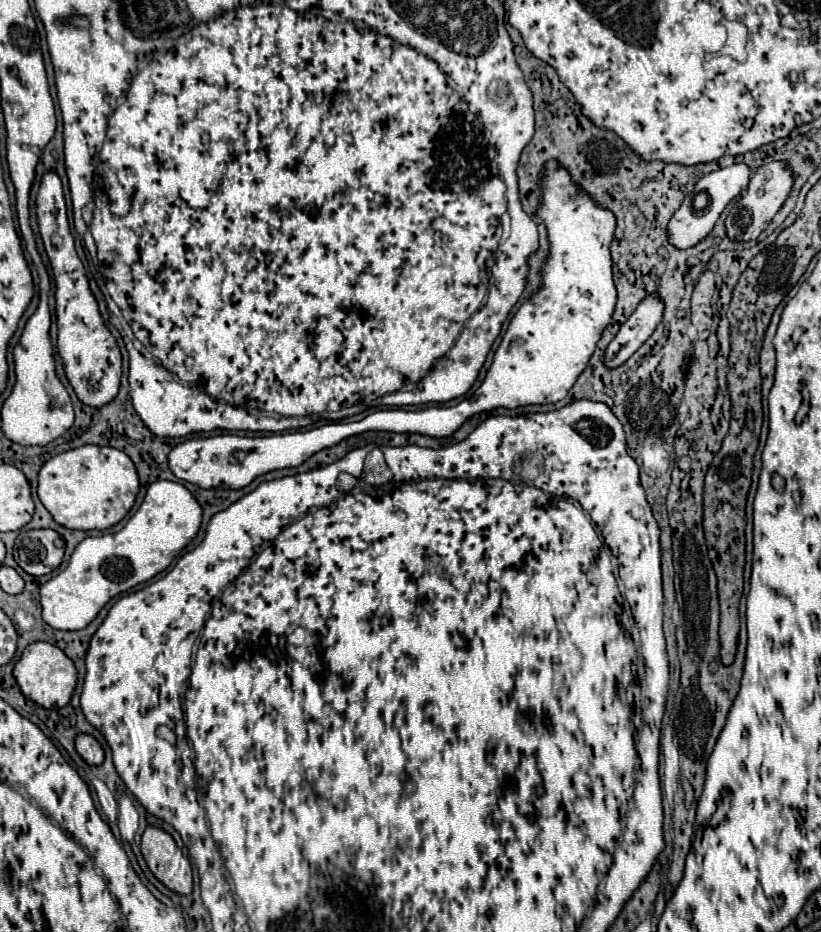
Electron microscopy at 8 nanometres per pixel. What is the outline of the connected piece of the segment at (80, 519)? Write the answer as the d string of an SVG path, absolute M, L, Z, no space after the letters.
M83 445L51 457L41 467L37 493L59 525L81 531L103 531L117 525L133 507L139 493L139 477L133 461L123 451Z

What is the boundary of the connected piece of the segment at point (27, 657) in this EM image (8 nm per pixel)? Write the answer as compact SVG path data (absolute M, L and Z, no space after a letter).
M43 641L27 645L27 649L23 651L21 659L17 661L13 669L13 675L17 677L17 683L21 691L25 693L25 697L29 697L31 701L39 703L45 709L65 707L71 701L71 695L77 685L77 669L73 661L69 661L69 657L55 645L43 643Z

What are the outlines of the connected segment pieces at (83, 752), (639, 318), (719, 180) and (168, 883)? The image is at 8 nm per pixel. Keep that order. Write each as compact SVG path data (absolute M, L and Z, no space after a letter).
M77 735L77 741L75 741L75 747L77 747L77 753L89 763L89 765L101 765L103 759L105 759L105 753L99 745L99 741L91 735Z
M657 293L647 295L635 309L635 313L621 325L615 339L605 351L605 365L623 365L655 331L663 319L663 301Z
M735 163L731 167L723 167L723 169L711 171L709 175L701 177L695 183L693 191L685 195L685 201L679 207L679 211L673 215L669 223L669 241L673 241L673 245L677 245L679 249L687 249L687 247L697 245L697 241L705 239L711 233L721 211L727 207L727 203L747 189L749 179L751 179L751 169L745 163Z
M147 827L141 837L141 853L151 873L171 891L191 895L193 875L191 863L175 845L173 837L157 827Z

